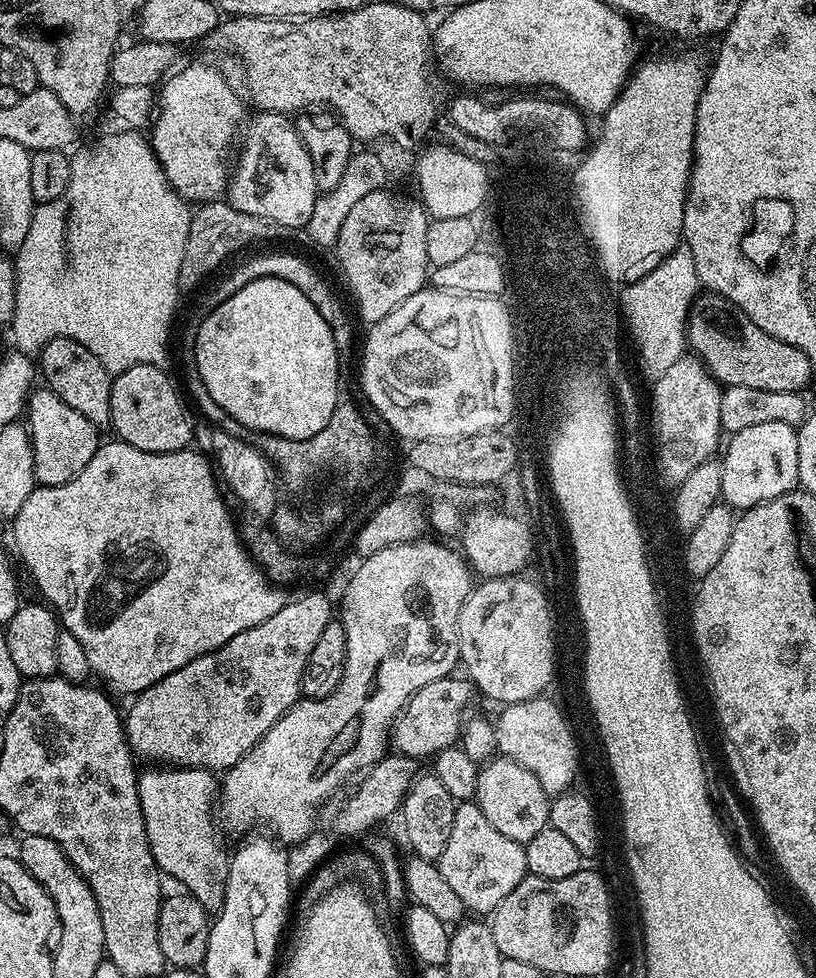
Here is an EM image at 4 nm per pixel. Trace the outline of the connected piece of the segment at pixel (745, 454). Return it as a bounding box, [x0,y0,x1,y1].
[722,422,800,510]

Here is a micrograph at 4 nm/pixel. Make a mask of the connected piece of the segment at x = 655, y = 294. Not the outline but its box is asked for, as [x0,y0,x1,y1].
[625,250,702,382]

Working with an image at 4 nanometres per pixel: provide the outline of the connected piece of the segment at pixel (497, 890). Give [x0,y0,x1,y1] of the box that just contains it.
[438,802,529,914]

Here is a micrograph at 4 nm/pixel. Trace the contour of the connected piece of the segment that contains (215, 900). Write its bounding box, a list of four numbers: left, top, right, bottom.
[136,768,230,914]

